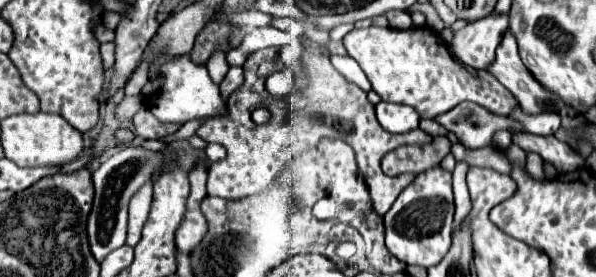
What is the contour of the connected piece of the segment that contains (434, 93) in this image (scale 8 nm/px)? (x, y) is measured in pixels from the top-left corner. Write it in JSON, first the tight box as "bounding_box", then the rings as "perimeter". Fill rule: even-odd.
{"bounding_box":[343,26,515,118],"perimeter":[[[369,26],[361,30],[355,28],[343,38],[343,44],[349,56],[355,58],[361,70],[367,74],[373,90],[385,102],[409,104],[419,112],[421,118],[435,118],[465,100],[481,104],[483,108],[501,116],[509,116],[515,106],[515,98],[493,76],[487,76],[485,70],[481,70],[477,78],[465,72],[449,56],[447,44],[443,44],[441,36],[429,26],[411,30],[383,26]]]}

